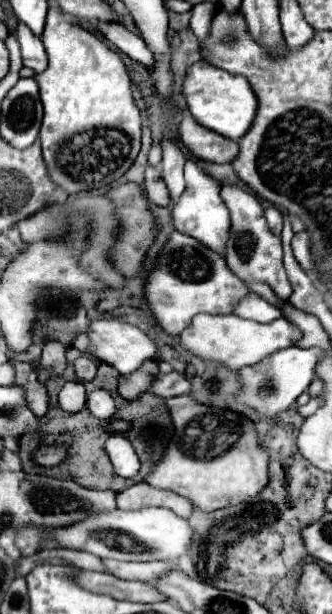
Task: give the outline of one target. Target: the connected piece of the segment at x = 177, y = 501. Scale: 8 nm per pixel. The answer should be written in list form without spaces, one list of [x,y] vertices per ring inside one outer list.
[[[141,482],[135,484],[123,492],[117,494],[117,504],[119,508],[135,510],[135,508],[149,508],[149,506],[163,506],[179,514],[181,518],[189,518],[195,510],[191,500],[171,492],[171,490],[161,490],[161,488],[151,488],[149,484]]]

